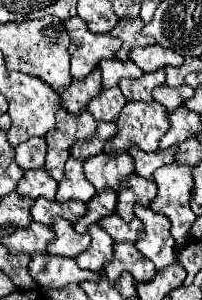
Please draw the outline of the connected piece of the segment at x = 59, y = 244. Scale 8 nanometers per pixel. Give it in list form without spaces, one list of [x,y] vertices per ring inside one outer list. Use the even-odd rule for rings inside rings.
[[[56,218],[52,224],[56,240],[48,246],[48,252],[54,256],[76,258],[90,246],[90,234],[78,234],[72,224],[64,218]]]

